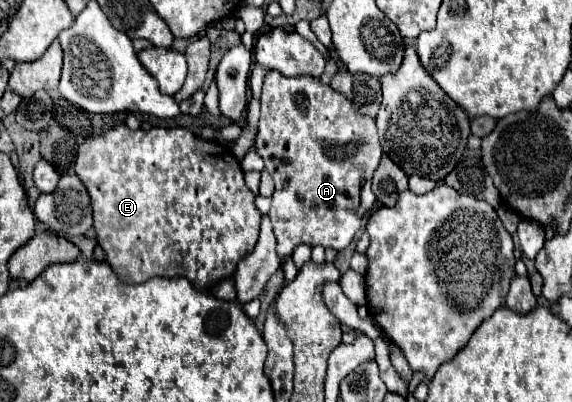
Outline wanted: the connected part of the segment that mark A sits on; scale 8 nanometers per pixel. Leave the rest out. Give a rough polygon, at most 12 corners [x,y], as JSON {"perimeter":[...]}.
{"perimeter":[[268,71],[254,141],[280,265],[372,211],[372,117]]}

